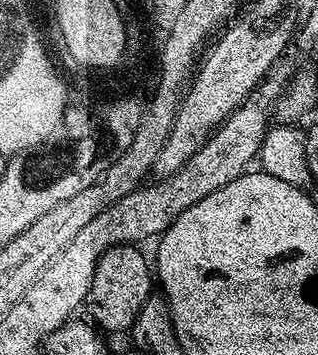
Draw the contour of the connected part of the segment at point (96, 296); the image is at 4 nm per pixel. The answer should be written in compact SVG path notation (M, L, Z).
M135 245L109 249L101 257L101 261L97 265L97 273L93 273L93 285L89 296L90 307L92 306L92 317L90 316L90 318L104 332L130 332L141 305L145 305L147 298L153 294L153 267L148 256L146 259L139 251L142 250Z

